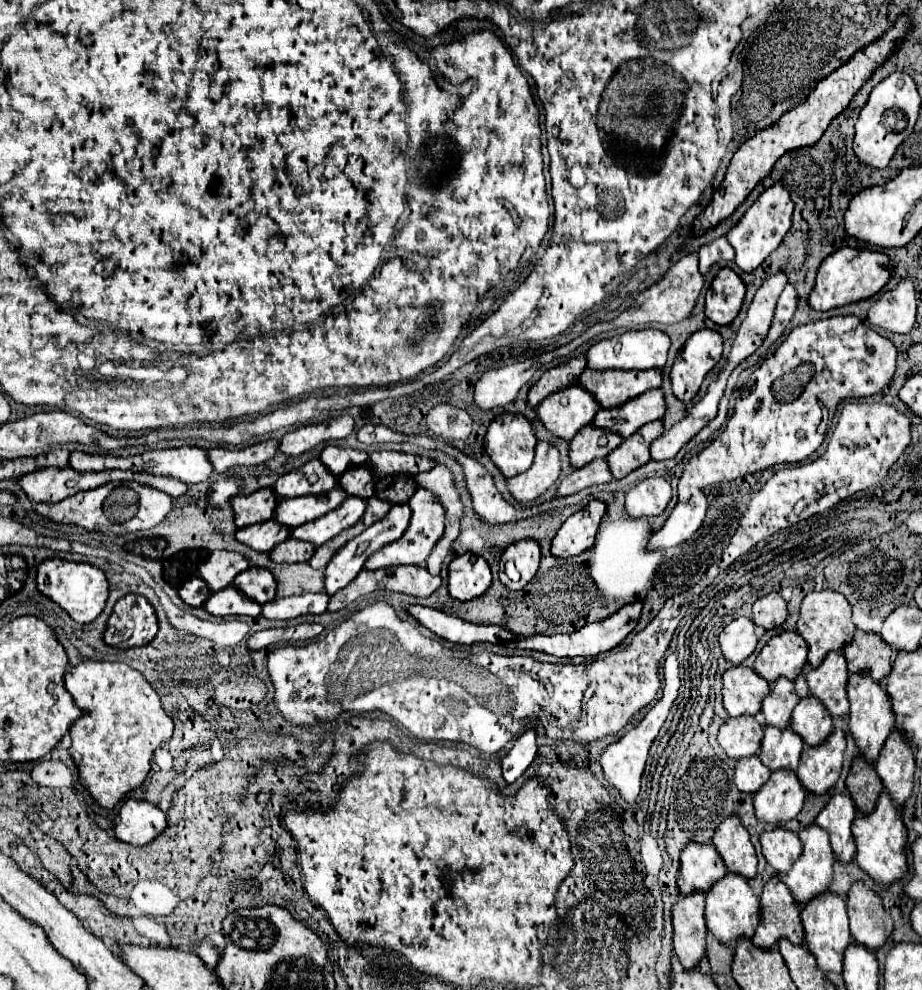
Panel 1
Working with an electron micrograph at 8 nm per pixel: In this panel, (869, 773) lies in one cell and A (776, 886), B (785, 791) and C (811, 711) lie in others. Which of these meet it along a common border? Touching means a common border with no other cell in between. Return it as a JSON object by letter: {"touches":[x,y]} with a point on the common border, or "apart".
{"A":"apart","B":"apart","C":"apart"}

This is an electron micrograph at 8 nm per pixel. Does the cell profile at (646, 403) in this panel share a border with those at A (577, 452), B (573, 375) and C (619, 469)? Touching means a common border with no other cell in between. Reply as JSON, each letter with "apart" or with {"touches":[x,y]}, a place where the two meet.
{"A":{"touches":[607,430]},"B":"apart","C":{"touches":[641,428]}}

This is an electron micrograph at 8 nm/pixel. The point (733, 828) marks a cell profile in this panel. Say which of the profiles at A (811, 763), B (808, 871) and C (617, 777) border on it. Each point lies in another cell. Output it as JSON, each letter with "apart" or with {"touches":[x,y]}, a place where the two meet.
{"A":"apart","B":"apart","C":"apart"}

